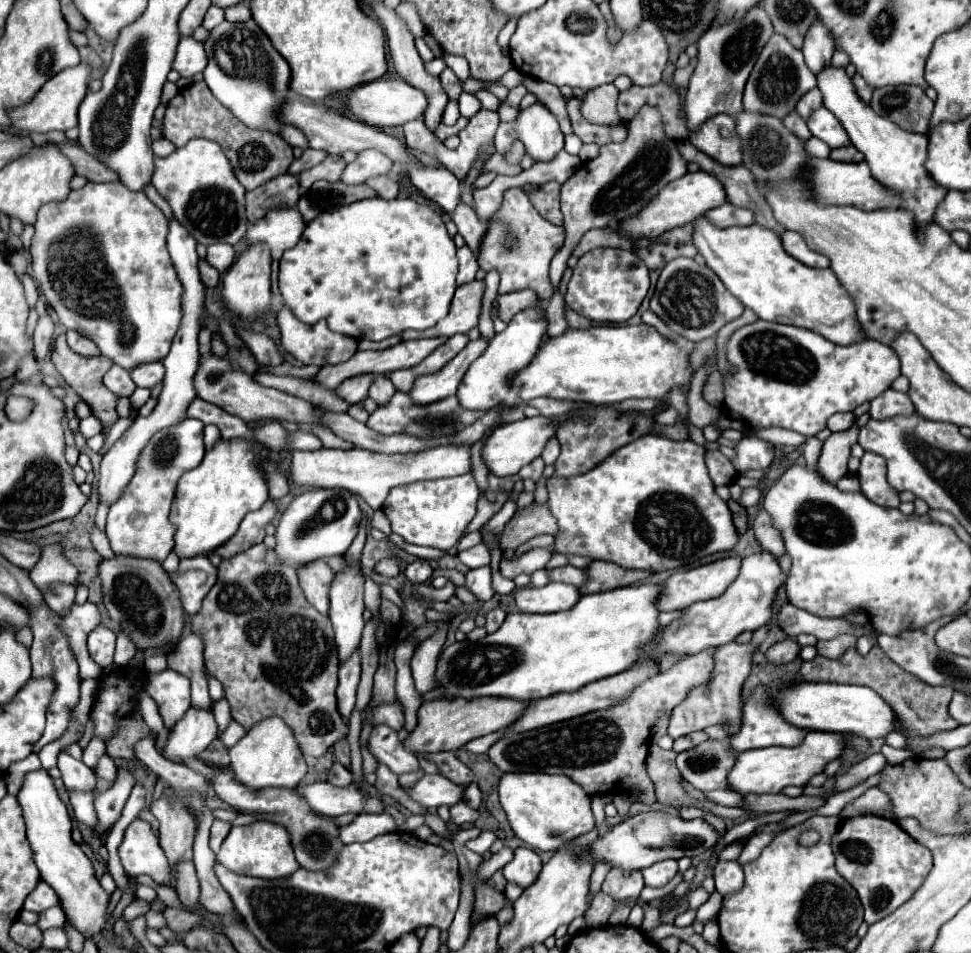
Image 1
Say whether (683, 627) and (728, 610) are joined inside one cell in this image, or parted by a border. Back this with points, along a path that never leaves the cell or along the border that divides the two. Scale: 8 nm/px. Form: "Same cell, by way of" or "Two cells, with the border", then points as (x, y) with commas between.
Same cell, by way of (705, 618)

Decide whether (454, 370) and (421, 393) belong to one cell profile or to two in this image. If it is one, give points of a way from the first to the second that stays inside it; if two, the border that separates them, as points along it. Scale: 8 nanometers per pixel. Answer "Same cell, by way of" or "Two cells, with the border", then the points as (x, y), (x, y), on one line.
Same cell, by way of (440, 386)

